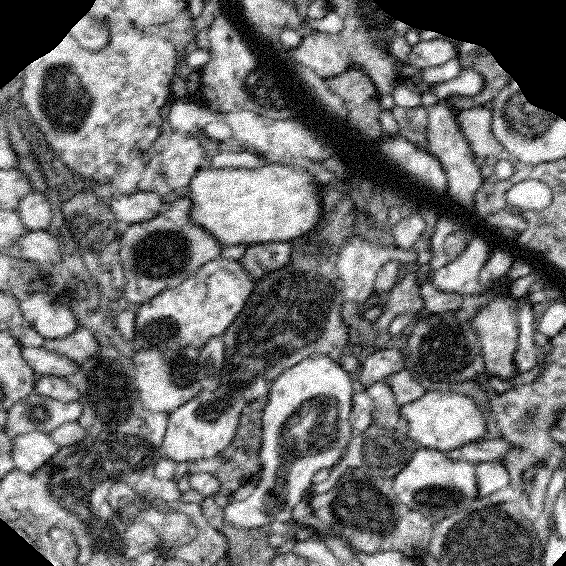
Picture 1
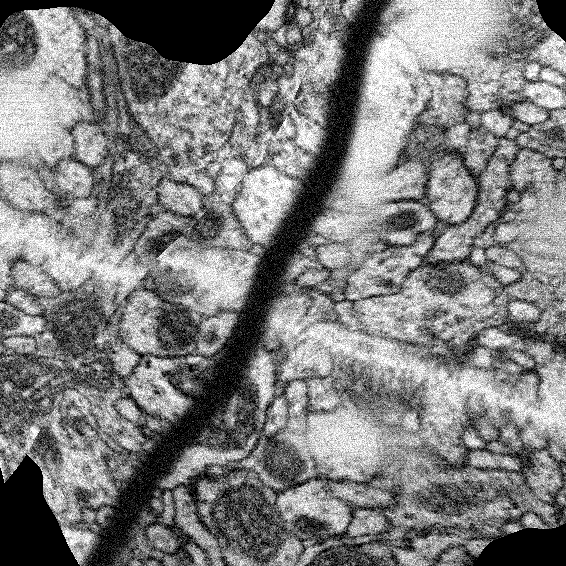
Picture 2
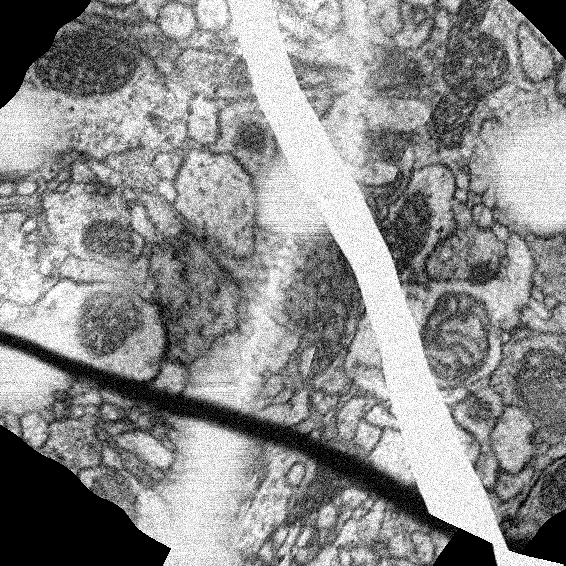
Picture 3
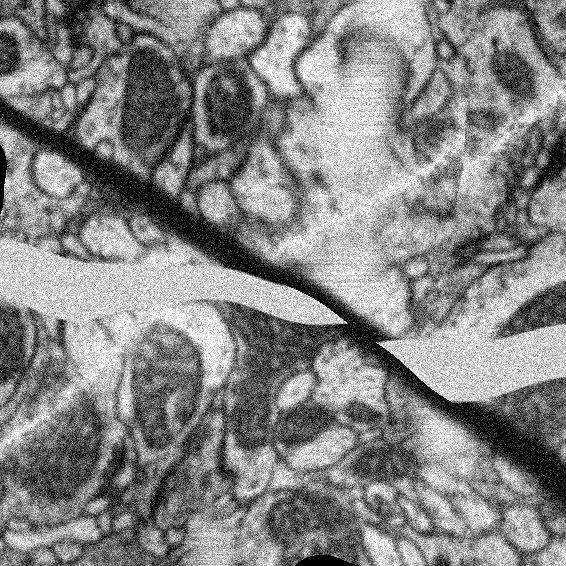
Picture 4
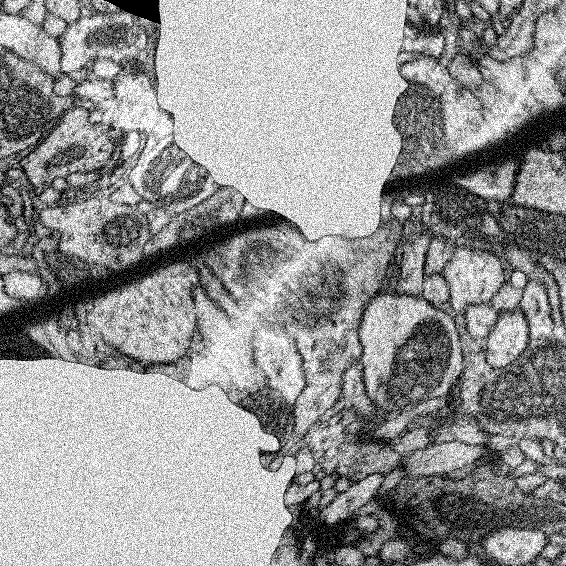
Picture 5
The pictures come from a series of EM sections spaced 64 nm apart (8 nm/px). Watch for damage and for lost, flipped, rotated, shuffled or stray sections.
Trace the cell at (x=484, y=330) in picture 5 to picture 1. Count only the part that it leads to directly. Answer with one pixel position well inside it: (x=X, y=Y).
(x=361, y=419)

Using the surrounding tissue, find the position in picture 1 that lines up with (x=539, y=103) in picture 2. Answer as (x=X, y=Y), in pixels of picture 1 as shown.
(x=437, y=62)

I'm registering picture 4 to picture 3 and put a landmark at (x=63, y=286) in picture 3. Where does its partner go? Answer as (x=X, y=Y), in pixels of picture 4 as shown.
(x=427, y=56)

